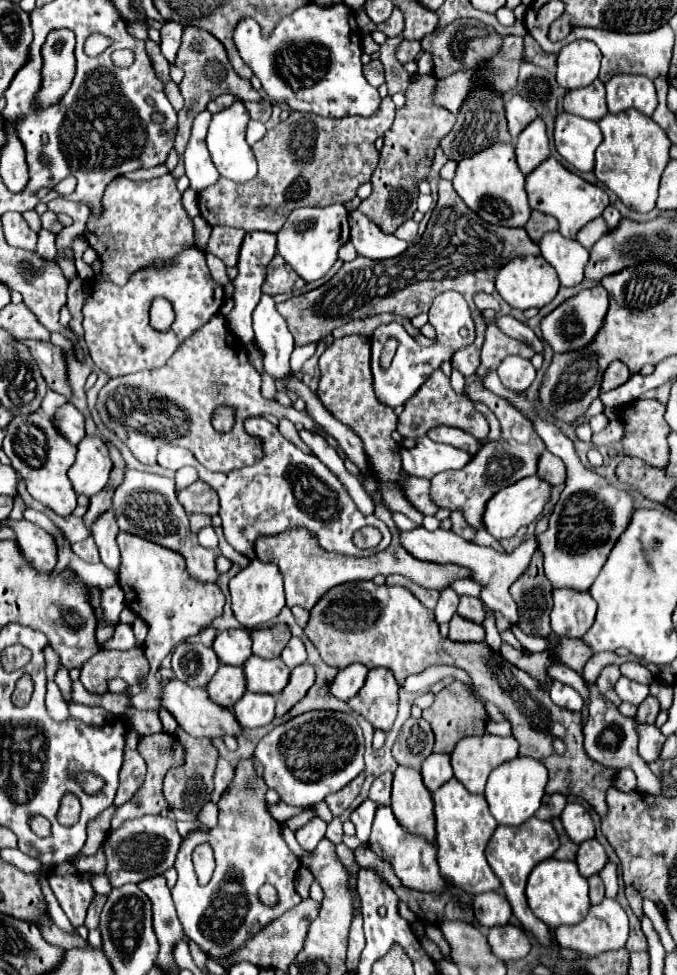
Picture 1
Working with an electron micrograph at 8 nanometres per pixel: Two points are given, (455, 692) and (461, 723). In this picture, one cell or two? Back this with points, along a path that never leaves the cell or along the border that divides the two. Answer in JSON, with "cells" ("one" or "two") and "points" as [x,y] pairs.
{"cells":"one","points":[[461,708]]}

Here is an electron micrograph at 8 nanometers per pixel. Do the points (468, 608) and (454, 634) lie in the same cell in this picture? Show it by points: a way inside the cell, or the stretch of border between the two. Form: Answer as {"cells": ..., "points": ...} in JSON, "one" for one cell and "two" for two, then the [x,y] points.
{"cells":"two","points":[[456,613],[465,620],[471,620],[471,622],[482,624]]}

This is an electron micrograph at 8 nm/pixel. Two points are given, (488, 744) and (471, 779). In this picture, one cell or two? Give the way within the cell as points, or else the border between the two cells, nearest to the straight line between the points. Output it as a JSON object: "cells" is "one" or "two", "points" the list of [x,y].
{"cells":"one","points":[[475,762]]}

